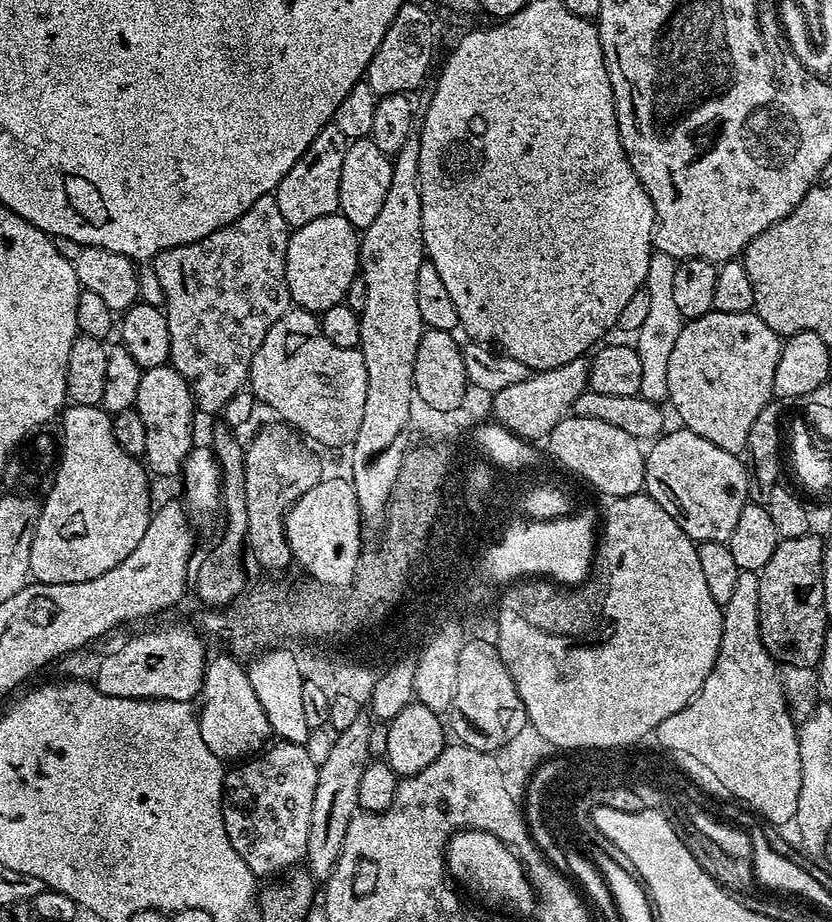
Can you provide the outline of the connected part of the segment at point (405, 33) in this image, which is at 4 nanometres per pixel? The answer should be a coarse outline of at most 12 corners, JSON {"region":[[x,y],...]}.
{"region":[[406,2],[366,73],[377,98],[415,93],[431,64],[432,20]]}

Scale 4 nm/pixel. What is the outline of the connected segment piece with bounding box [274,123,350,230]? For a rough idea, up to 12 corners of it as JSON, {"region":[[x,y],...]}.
{"region":[[318,130],[274,193],[289,229],[339,213],[349,143]]}

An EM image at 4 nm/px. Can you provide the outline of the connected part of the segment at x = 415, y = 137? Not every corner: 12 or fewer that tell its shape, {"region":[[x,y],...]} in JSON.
{"region":[[420,133],[360,236],[366,407],[350,445],[379,529],[410,448],[426,331]]}

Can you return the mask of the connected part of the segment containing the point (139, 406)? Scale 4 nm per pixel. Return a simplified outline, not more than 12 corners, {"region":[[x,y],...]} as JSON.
{"region":[[143,369],[135,409],[146,425],[142,460],[179,477],[198,416],[186,378]]}

